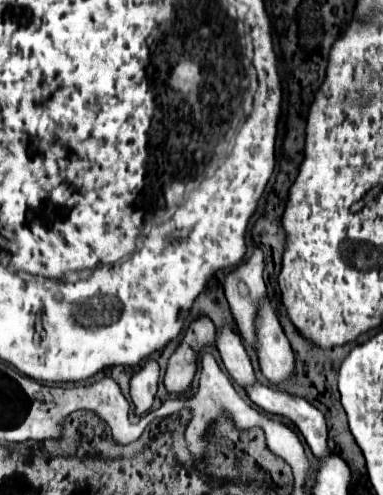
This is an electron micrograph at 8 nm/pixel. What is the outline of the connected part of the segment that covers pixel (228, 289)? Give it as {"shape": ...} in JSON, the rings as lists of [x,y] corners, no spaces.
{"shape":[[[259,247],[253,249],[247,261],[225,275],[223,289],[241,337],[253,345],[253,317],[257,313],[257,301],[267,293],[263,285],[263,253]]]}

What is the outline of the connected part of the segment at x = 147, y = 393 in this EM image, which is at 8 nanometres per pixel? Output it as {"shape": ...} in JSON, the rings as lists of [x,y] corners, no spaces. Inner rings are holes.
{"shape":[[[147,361],[131,379],[131,399],[135,405],[135,413],[143,415],[151,409],[159,383],[159,365],[157,361]]]}

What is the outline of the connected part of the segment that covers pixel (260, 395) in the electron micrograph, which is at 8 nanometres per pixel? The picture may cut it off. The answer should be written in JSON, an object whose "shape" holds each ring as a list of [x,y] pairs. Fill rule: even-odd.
{"shape":[[[257,381],[253,385],[247,385],[245,391],[247,391],[247,397],[263,411],[291,419],[291,423],[305,437],[305,441],[315,457],[323,457],[329,453],[325,417],[307,399],[295,397],[295,395],[281,391],[281,389],[267,387]]]}

